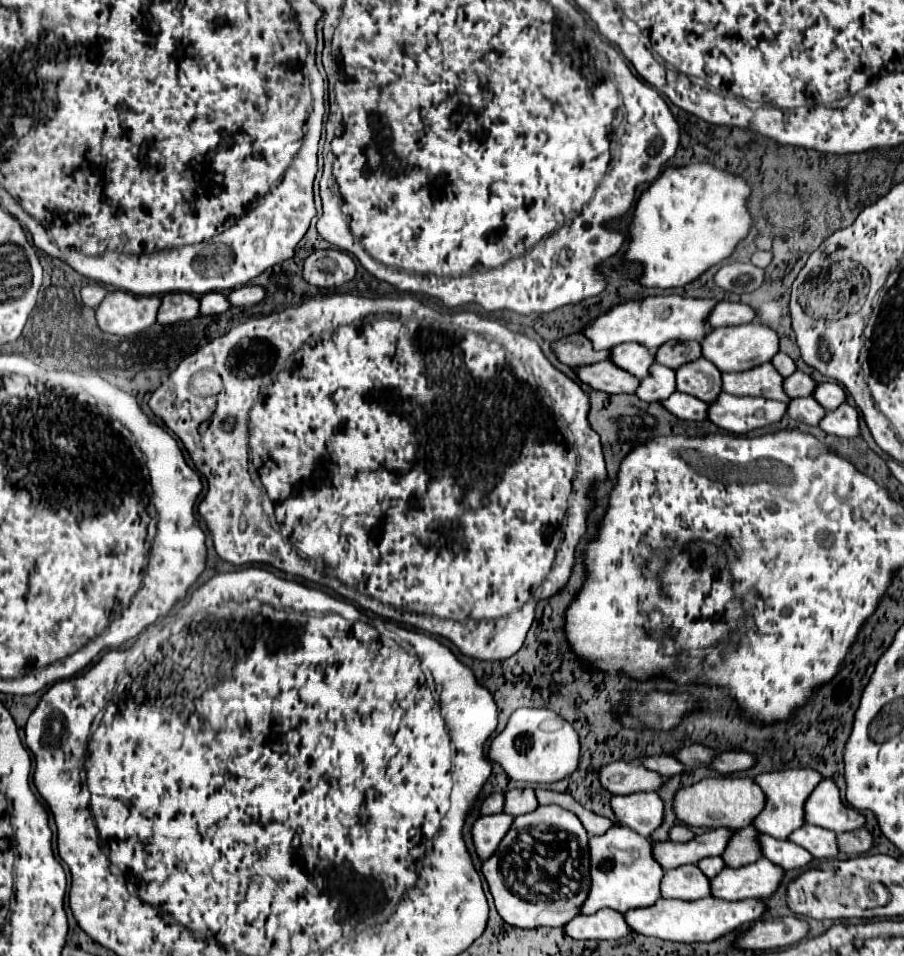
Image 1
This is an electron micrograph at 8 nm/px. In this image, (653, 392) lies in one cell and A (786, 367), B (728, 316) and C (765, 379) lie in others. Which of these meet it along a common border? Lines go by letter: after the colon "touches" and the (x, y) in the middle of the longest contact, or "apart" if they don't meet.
A: apart
B: apart
C: apart

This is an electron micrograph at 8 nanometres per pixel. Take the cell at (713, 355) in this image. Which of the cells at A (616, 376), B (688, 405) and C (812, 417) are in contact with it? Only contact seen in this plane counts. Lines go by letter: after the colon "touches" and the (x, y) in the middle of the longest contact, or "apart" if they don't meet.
A: apart
B: apart
C: apart

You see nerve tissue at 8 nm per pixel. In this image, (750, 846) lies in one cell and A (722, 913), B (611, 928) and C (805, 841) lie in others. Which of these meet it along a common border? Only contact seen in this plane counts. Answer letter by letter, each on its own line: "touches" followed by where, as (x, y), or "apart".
A: apart
B: apart
C: apart

